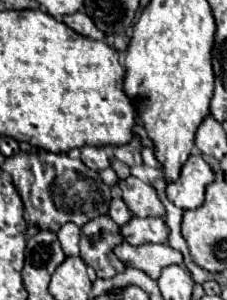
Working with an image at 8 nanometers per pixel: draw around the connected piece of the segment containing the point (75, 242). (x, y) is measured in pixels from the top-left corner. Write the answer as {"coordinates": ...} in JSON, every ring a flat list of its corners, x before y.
{"coordinates":[[67,223,59,229,57,239,67,257,79,257,79,227,75,223]]}

